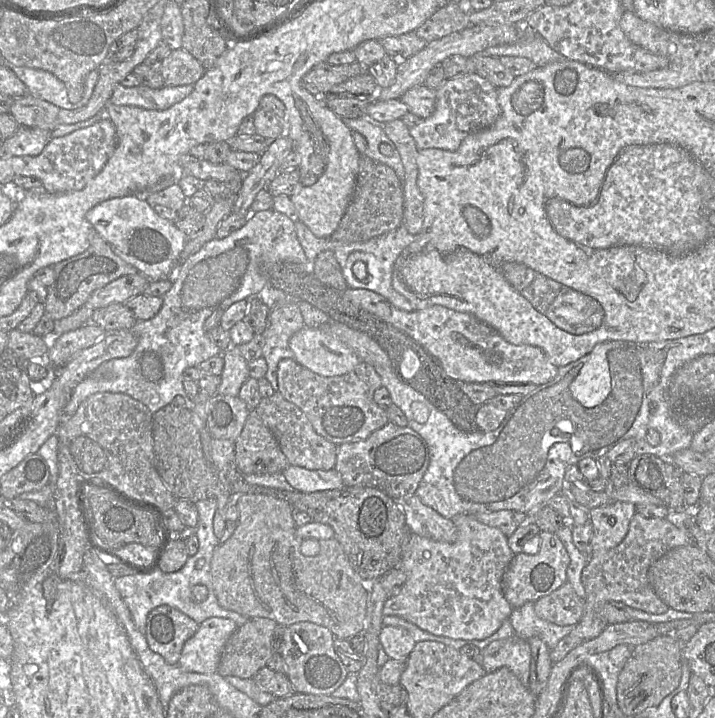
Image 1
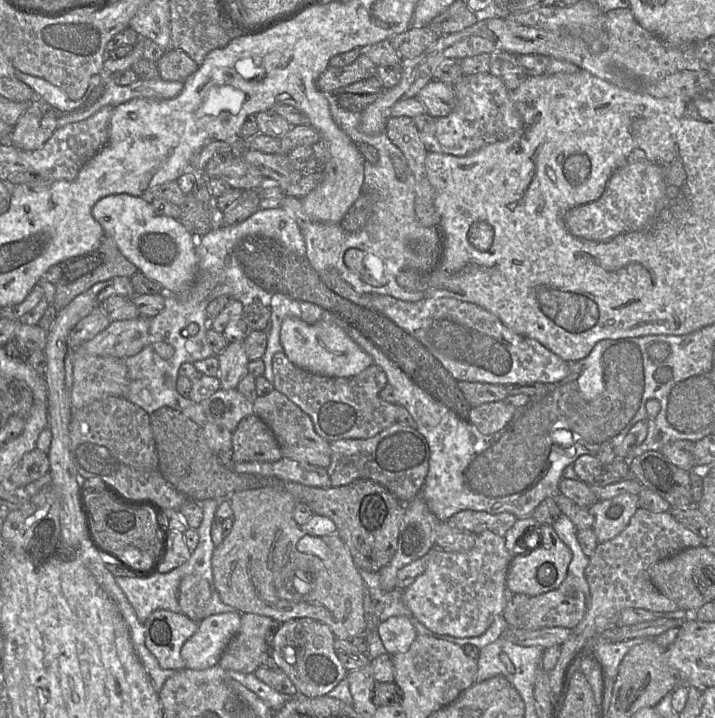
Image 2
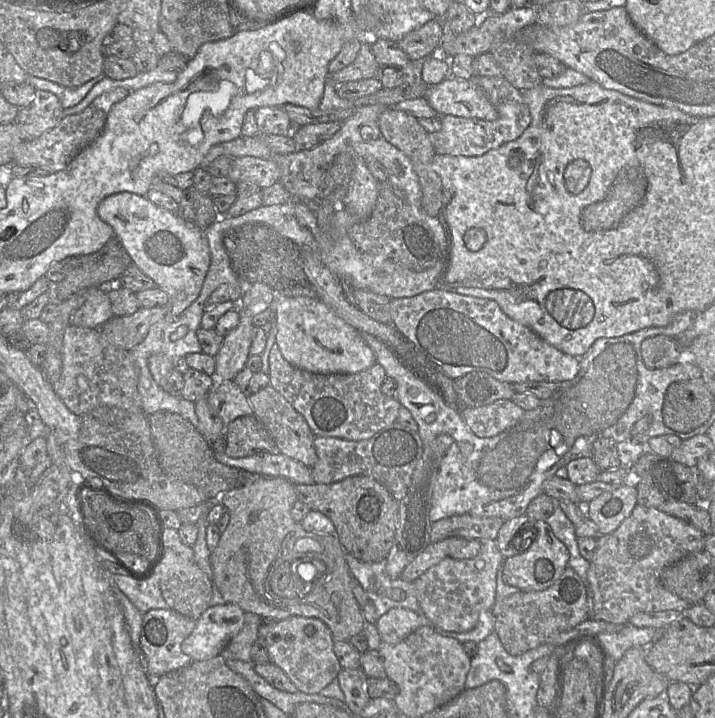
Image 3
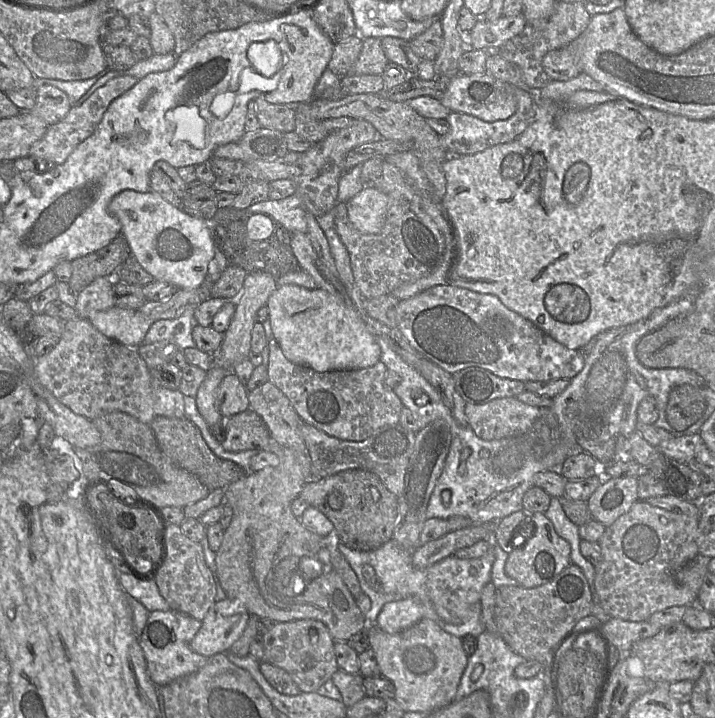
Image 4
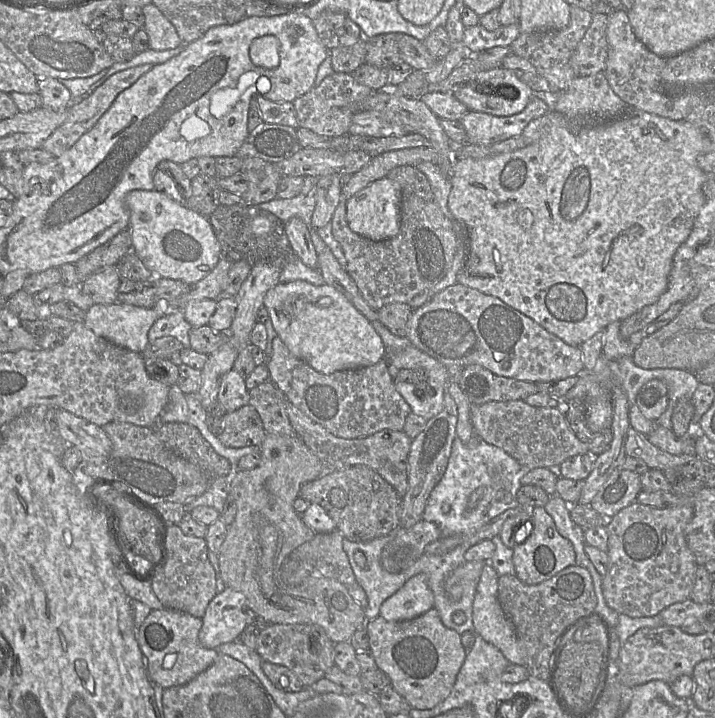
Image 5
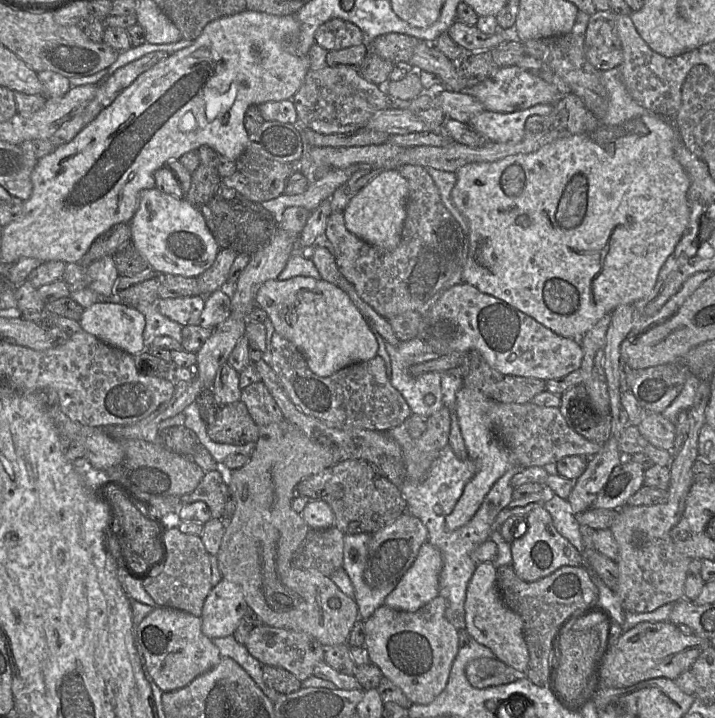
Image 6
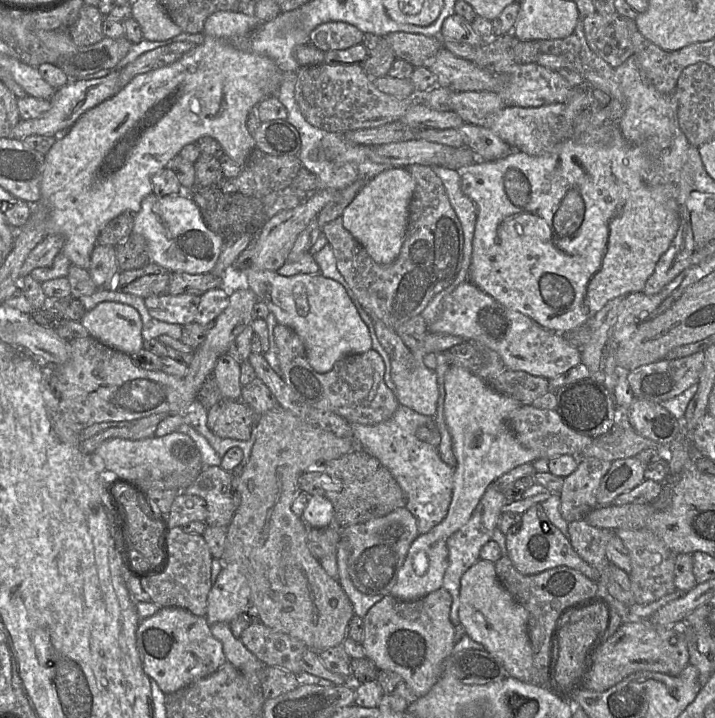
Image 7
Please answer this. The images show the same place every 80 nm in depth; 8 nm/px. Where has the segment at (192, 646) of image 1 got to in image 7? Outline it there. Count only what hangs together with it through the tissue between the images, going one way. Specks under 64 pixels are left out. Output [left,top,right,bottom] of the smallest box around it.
[208,565,250,623]

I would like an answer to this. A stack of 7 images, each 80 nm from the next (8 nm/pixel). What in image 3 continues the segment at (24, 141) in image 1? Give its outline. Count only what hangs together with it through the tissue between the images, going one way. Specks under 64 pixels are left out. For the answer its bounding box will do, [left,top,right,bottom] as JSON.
[15,90,63,140]

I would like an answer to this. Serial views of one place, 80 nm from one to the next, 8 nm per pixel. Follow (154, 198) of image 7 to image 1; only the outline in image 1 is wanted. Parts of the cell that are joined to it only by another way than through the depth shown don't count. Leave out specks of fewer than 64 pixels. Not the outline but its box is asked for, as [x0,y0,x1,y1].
[86,195,189,281]

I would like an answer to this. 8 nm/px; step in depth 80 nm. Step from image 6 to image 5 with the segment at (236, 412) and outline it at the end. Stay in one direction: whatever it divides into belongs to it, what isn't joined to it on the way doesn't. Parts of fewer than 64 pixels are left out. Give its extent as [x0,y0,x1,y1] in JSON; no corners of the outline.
[217,404,266,447]

